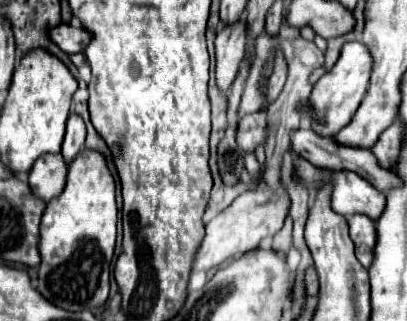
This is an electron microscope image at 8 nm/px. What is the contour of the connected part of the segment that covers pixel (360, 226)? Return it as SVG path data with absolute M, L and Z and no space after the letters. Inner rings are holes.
M353 214L347 218L349 232L355 242L357 260L369 268L373 260L373 248L375 248L375 222L365 214Z

